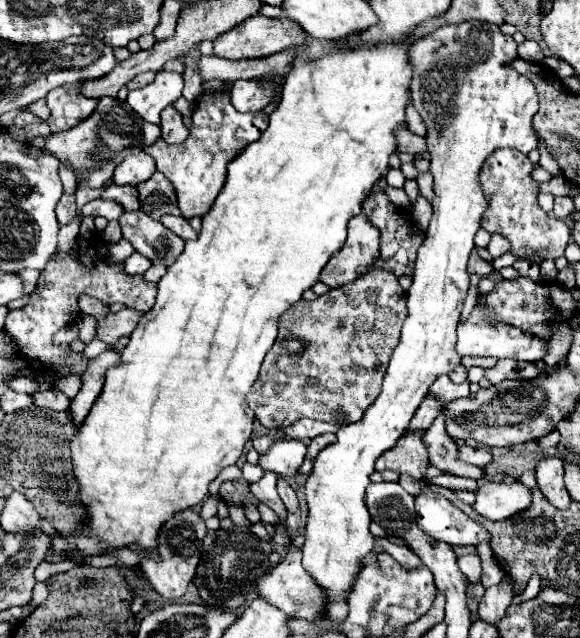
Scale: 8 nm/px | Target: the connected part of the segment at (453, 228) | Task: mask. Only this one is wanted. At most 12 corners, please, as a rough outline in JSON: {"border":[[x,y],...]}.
{"border":[[498,26],[412,44],[434,214],[382,392],[306,480],[302,566],[328,620],[372,552],[380,454],[440,374],[498,148],[538,146]]}

